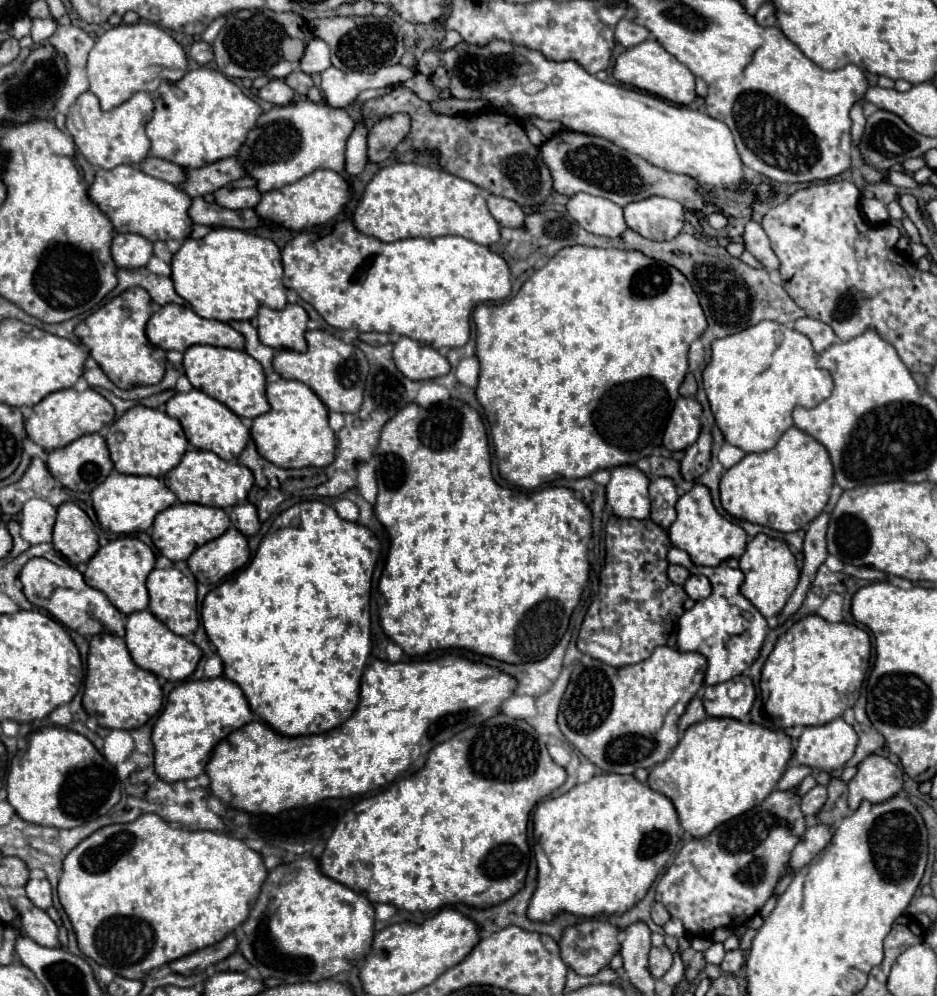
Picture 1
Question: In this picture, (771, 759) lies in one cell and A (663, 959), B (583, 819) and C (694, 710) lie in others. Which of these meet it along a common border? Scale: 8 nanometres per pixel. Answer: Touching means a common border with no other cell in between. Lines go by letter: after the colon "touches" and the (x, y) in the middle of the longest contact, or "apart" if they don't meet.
A: apart
B: touches (668, 799)
C: touches (694, 723)

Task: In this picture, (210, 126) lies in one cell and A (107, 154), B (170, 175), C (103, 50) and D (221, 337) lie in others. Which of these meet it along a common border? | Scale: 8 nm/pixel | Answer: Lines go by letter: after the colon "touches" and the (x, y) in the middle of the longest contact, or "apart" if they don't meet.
A: touches (148, 122)
B: touches (168, 160)
C: touches (170, 82)
D: apart

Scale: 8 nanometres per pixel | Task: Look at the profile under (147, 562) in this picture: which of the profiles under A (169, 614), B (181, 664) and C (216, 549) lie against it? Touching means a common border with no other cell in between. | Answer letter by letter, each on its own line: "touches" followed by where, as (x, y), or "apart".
A: touches (147, 589)
B: touches (136, 611)
C: apart

